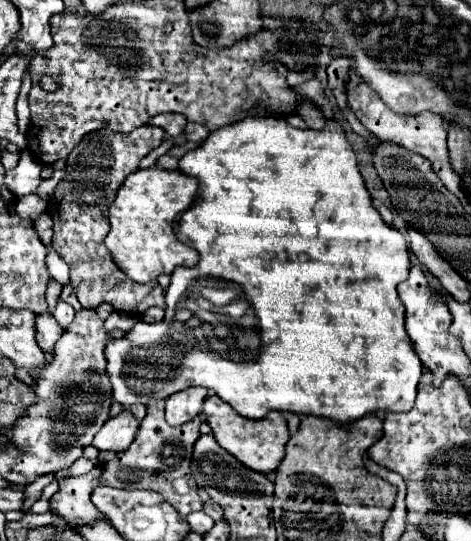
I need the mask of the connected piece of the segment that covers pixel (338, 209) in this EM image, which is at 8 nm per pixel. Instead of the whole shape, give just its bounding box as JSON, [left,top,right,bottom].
[107,118,423,424]

